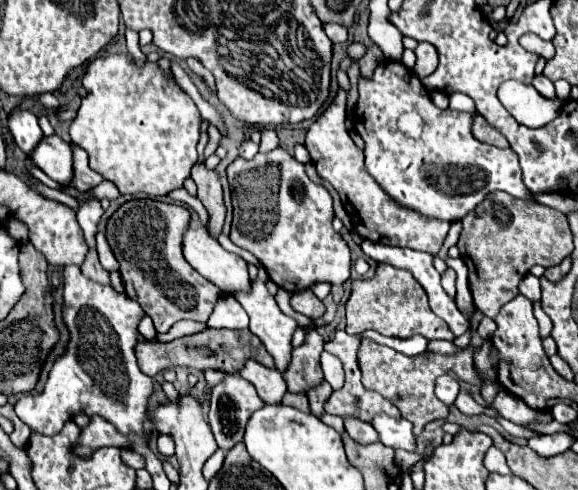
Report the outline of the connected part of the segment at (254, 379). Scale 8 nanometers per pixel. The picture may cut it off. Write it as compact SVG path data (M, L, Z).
M246 360L240 376L254 384L258 396L266 404L278 404L286 394L286 382L282 380L282 374L276 368L266 368L256 360Z

